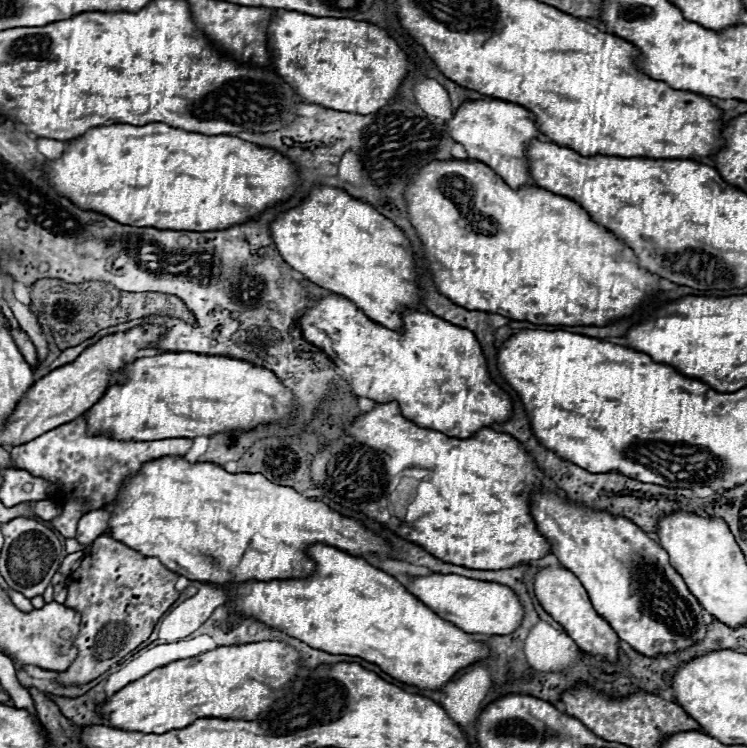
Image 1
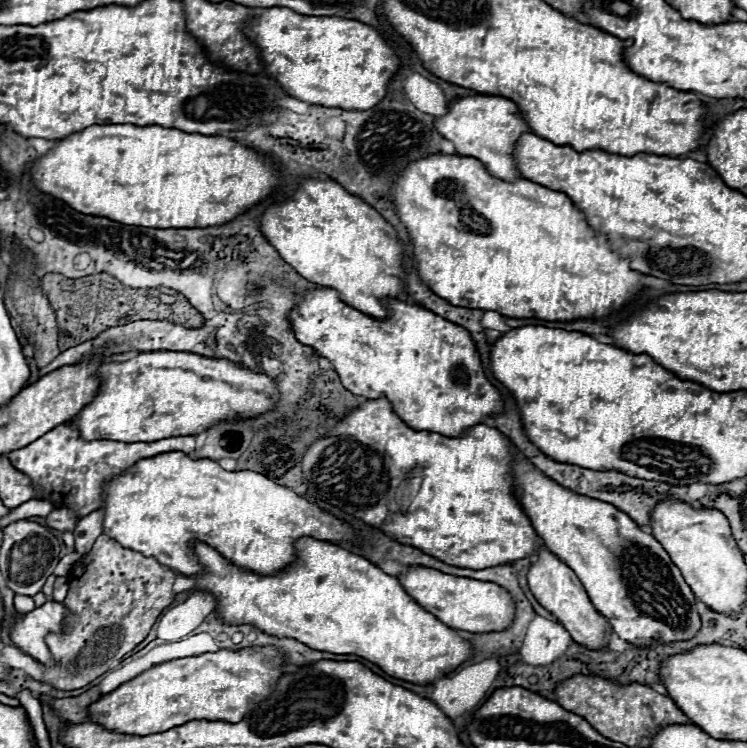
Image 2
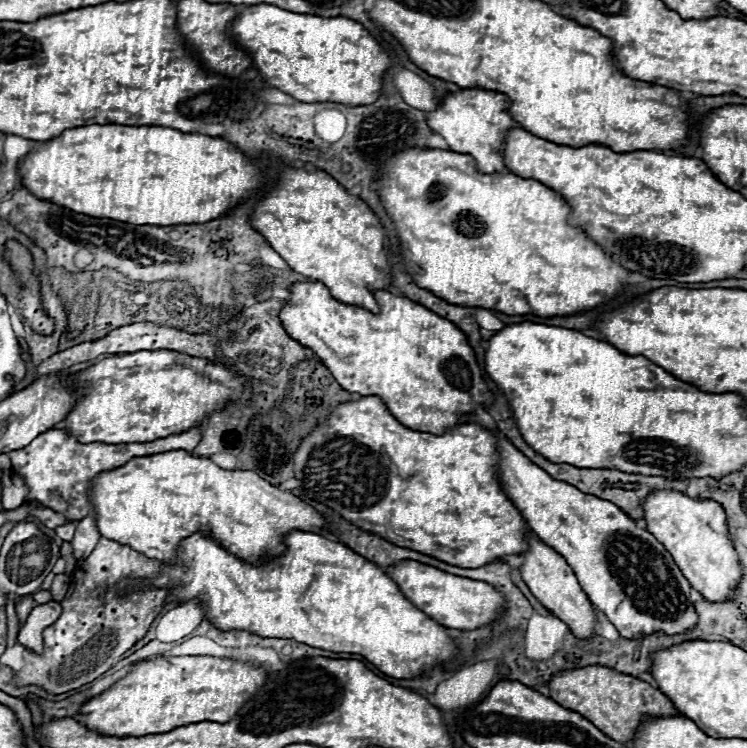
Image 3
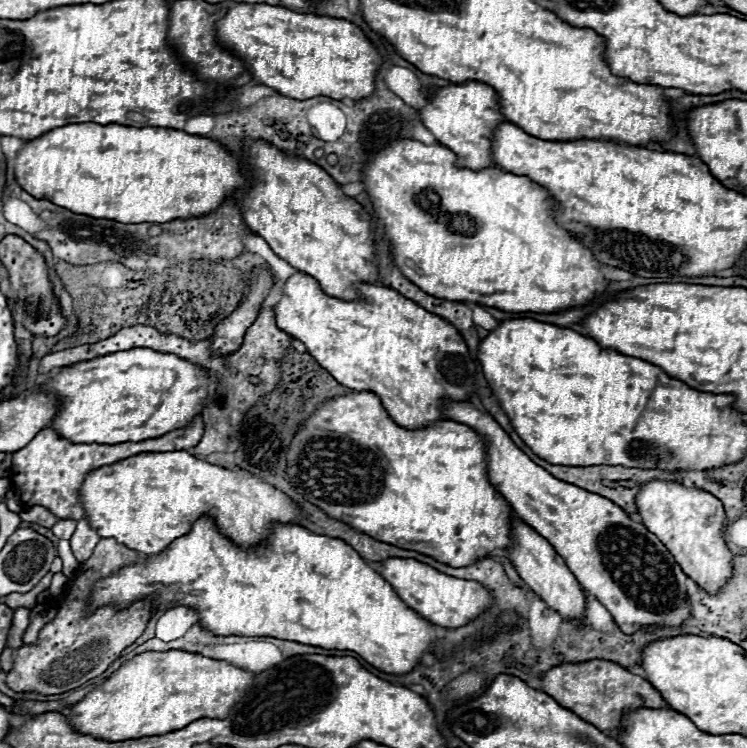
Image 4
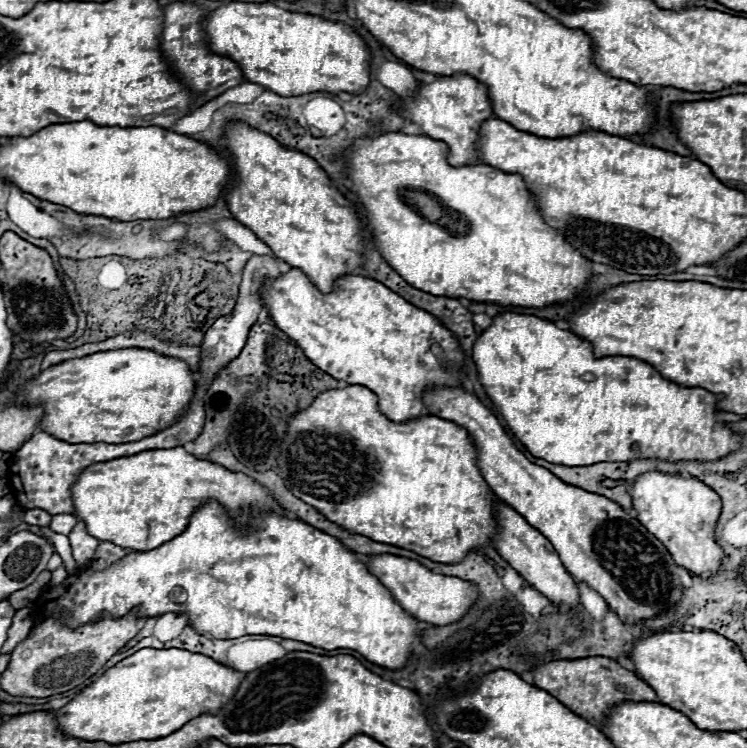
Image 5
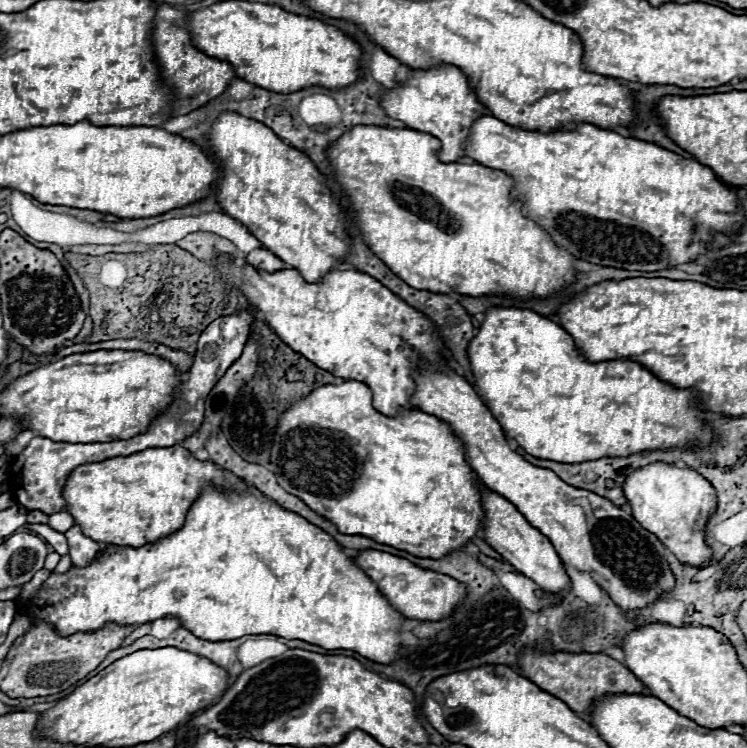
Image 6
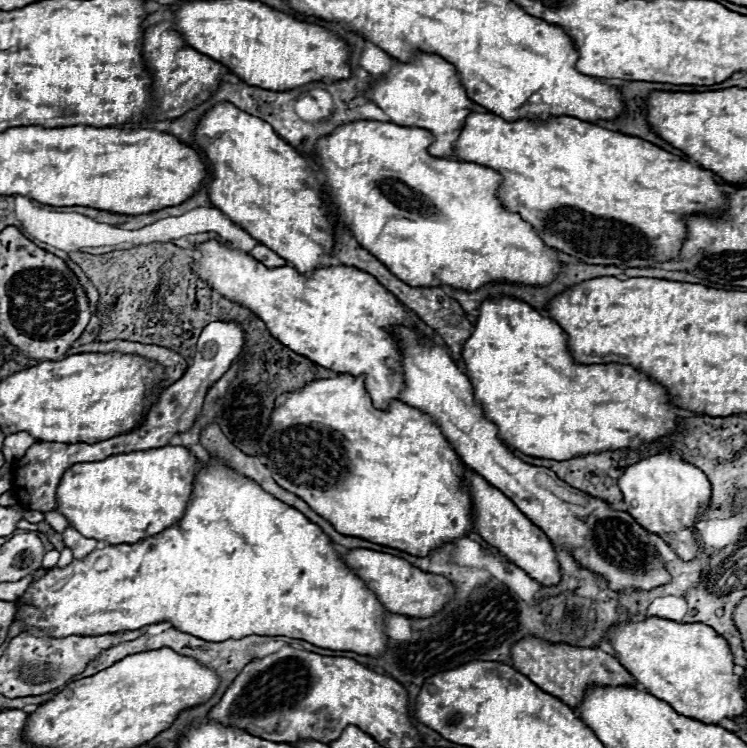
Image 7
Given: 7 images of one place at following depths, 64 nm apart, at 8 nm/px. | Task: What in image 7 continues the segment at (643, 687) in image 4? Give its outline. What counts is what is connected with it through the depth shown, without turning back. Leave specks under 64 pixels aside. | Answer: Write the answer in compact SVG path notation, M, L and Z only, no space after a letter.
M526 636L512 644L512 666L528 676L540 690L560 698L570 708L576 708L586 692L586 686L600 684L600 686L636 686L630 672L610 654L600 648L572 648L570 644L548 644L536 636Z

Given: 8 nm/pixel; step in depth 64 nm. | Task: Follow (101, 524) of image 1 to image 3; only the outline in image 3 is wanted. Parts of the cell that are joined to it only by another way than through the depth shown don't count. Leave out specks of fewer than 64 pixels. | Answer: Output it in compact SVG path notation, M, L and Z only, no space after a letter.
M86 516L84 520L78 522L76 526L76 534L72 538L72 548L74 548L74 556L78 560L84 560L84 556L90 556L92 548L96 546L96 540L100 540L100 532L96 528L94 516Z

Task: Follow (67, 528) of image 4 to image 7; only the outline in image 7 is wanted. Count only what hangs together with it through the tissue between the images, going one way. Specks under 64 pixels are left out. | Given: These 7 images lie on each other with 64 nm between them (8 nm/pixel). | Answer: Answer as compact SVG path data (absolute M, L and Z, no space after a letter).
M46 512L44 514L44 520L56 530L56 532L62 532L62 530L66 530L68 528L68 520L62 516L62 514L58 514L58 512Z

